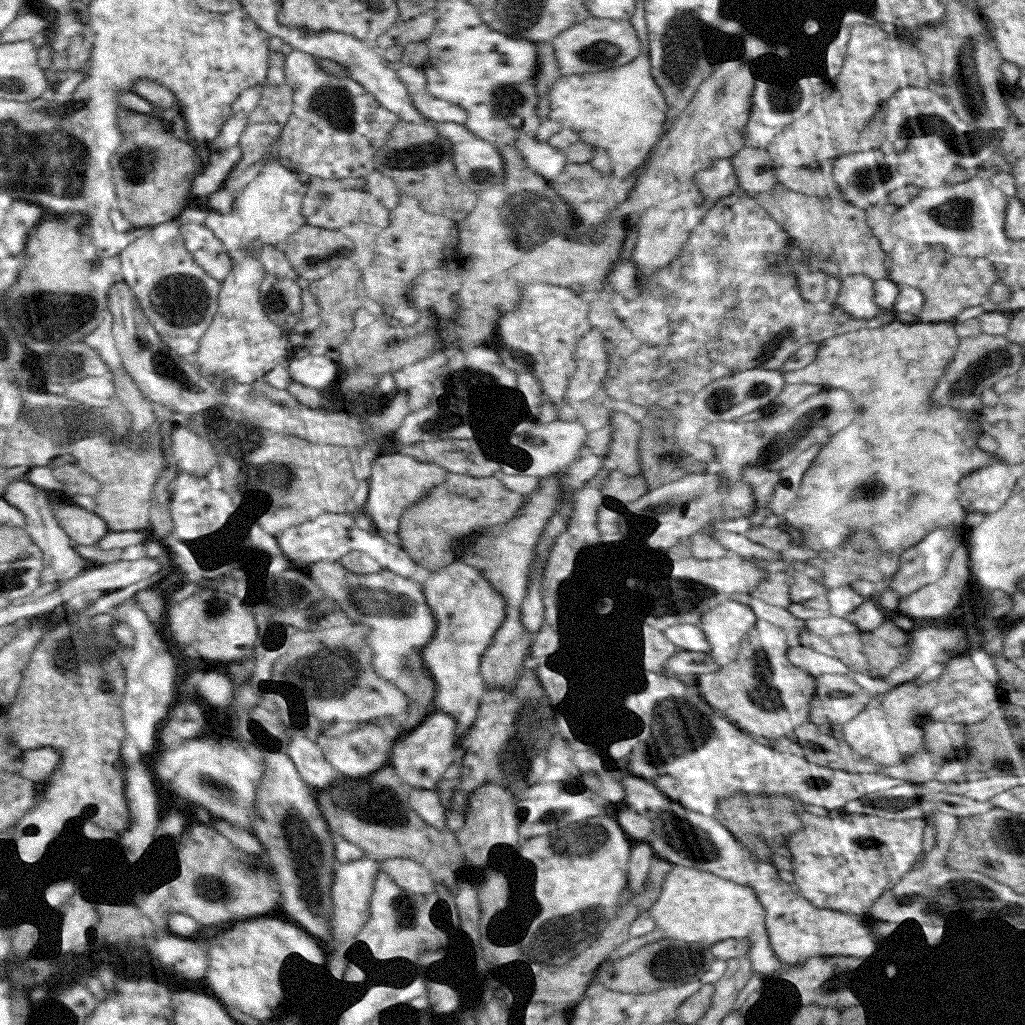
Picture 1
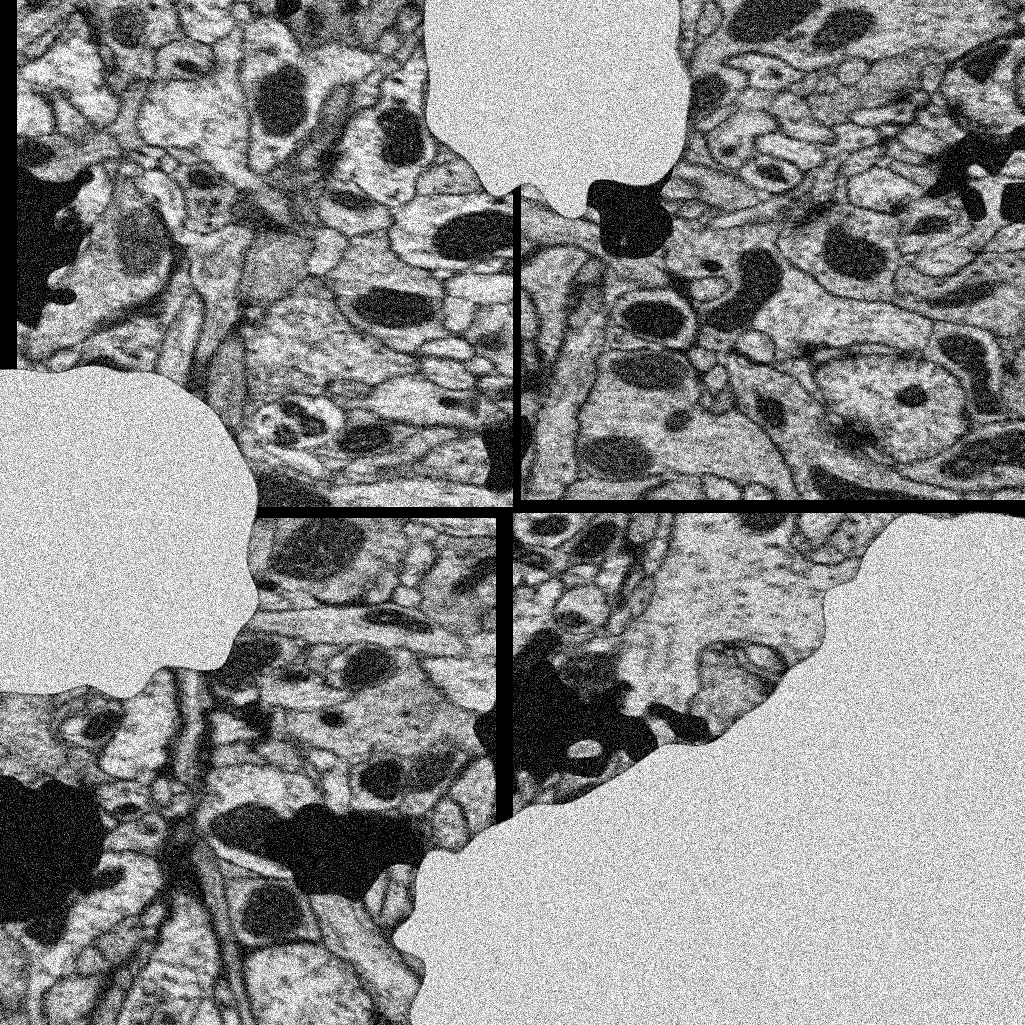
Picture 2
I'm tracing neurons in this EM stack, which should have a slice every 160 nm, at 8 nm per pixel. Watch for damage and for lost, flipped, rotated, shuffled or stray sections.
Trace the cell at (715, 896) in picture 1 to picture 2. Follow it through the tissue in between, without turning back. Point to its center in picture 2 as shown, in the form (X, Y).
(628, 430)

